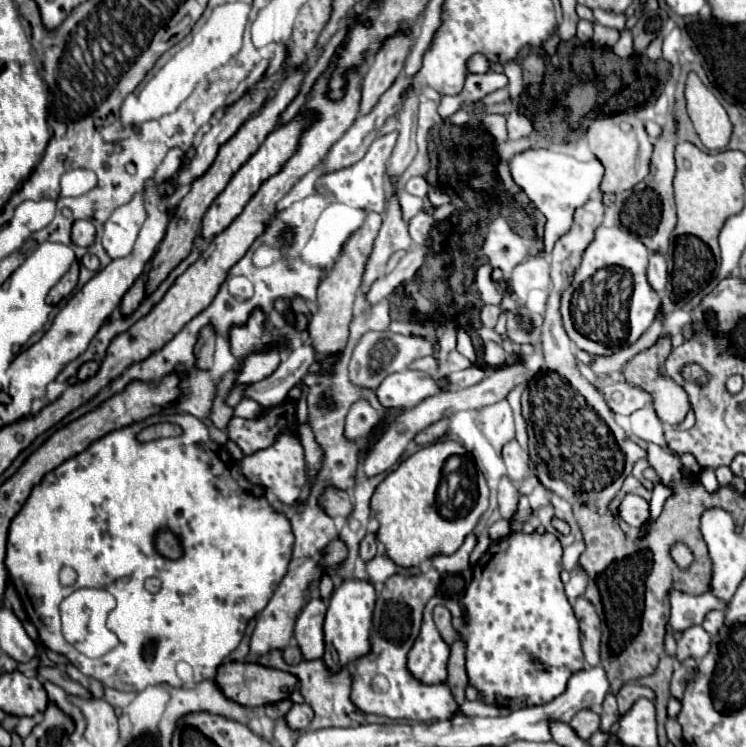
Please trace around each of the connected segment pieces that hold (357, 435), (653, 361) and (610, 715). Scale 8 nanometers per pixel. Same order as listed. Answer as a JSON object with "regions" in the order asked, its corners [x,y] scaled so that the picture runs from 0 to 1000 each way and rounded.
{"regions":[[[[491,534],[477,537],[464,558],[464,572],[461,572],[461,585],[469,593],[477,593],[483,588],[491,588],[499,572],[507,566],[507,553],[499,548],[499,542]]],[[[885,451],[871,467],[866,467],[866,470],[855,473],[850,481],[845,481],[836,499],[839,499],[839,510],[861,518],[863,523],[869,523],[877,531],[877,545],[879,545],[882,561],[887,566],[909,569],[912,564],[917,564],[920,553],[925,550],[925,534],[922,534],[922,526],[906,510],[901,510],[898,505],[890,502],[890,483],[895,481],[898,473],[901,473],[898,451]]],[[[820,928],[812,930],[810,936],[810,952],[807,952],[807,979],[818,979],[818,971],[823,971],[828,965],[831,954],[828,954],[828,946],[826,946],[826,933]]]]}

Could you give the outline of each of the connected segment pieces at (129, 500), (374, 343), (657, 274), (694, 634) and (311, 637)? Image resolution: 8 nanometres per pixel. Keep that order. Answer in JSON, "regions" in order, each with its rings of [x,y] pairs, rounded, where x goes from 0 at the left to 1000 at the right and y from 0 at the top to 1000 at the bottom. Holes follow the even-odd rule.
{"regions":[[[[233,553],[206,556],[198,564],[147,577],[139,588],[123,593],[123,598],[59,636],[13,703],[8,762],[38,829],[46,834],[54,858],[64,869],[88,877],[99,893],[131,909],[139,920],[188,928],[214,914],[241,920],[244,912],[236,904],[239,885],[249,885],[260,893],[263,912],[284,909],[300,880],[319,866],[332,831],[359,810],[365,791],[370,791],[375,775],[383,770],[391,730],[394,714],[389,697],[359,673],[354,652],[327,641],[322,622],[308,612],[303,598],[282,588],[271,561],[255,553]],[[217,564],[241,569],[244,582],[198,593],[182,588],[196,569]],[[212,711],[231,711],[241,719],[241,748],[223,748],[209,738]],[[319,724],[327,724],[327,735]],[[88,756],[105,764],[105,775],[97,786],[83,786],[78,778],[78,767]],[[198,772],[214,775],[214,791],[196,791],[193,778]],[[107,786],[142,788],[155,799],[155,815],[147,829],[155,829],[153,847],[161,863],[134,882],[105,874],[83,855],[80,805]]],[[[496,443],[483,454],[483,459],[477,462],[477,467],[472,473],[469,507],[472,507],[472,513],[477,513],[477,518],[504,523],[504,518],[520,502],[542,497],[560,478],[584,475],[584,473],[587,473],[587,462],[568,451],[544,451],[544,448],[534,448],[525,443]]],[[[871,339],[871,357],[869,357],[869,379],[871,384],[885,392],[895,379],[895,363],[893,363],[893,347],[885,339]]],[[[938,837],[922,839],[912,855],[912,885],[917,885],[920,880],[938,882],[949,874],[949,866],[952,866],[952,850]]],[[[429,799],[416,802],[408,818],[399,823],[394,839],[394,855],[410,885],[429,882],[434,877],[434,845],[432,845],[434,823],[437,823],[437,807]]]]}

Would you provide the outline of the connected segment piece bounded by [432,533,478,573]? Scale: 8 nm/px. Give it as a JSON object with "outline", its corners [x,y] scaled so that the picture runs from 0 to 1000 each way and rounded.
{"outline":[[[630,714],[611,740],[606,740],[606,743],[587,743],[587,746],[579,748],[579,756],[590,767],[619,767],[619,764],[627,764],[630,762],[627,746],[630,746],[633,735],[638,732],[638,724],[641,724],[638,716]]]}

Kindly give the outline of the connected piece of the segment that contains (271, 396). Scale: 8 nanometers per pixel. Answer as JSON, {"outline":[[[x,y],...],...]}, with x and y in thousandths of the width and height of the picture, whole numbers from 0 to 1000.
{"outline":[[[416,459],[402,462],[394,467],[383,481],[378,481],[375,491],[357,507],[338,513],[330,521],[330,531],[346,537],[354,548],[367,545],[378,539],[386,529],[386,523],[405,510],[405,505],[413,499],[416,489],[421,486],[424,473]]]}

